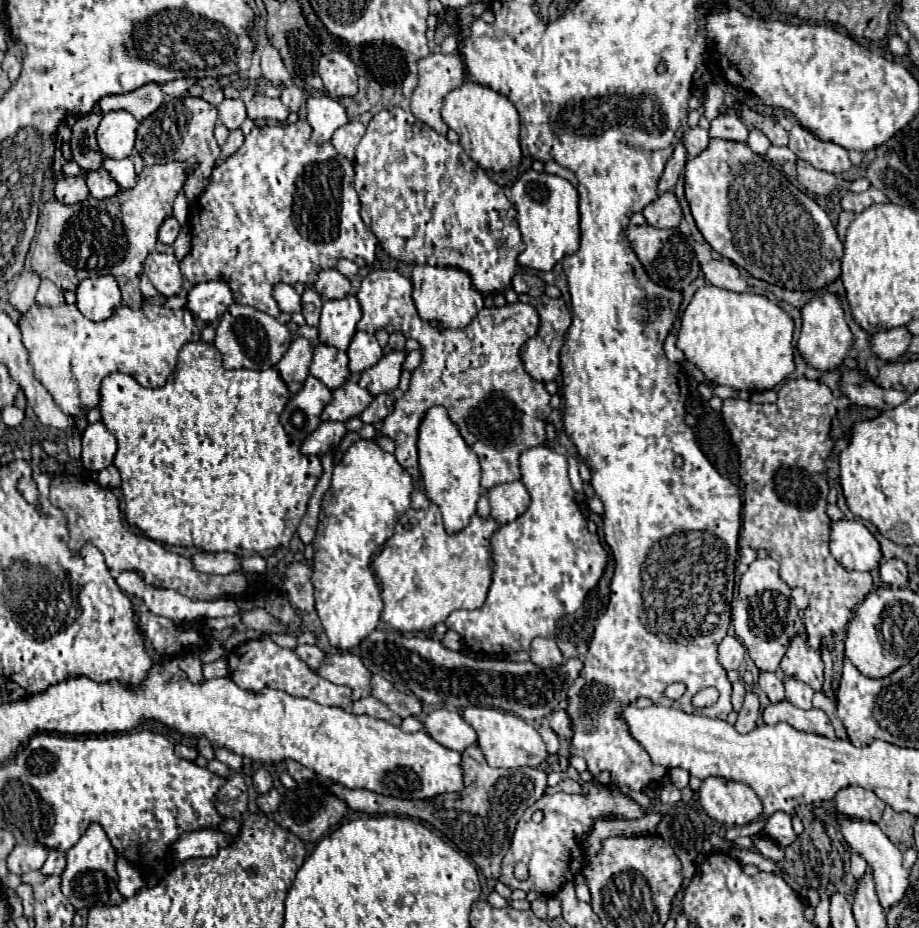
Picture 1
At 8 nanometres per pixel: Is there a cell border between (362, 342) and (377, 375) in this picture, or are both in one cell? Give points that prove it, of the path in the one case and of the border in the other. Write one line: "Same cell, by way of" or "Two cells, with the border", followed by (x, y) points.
Two cells, with the border (357, 377), (359, 375), (362, 375), (362, 372), (365, 372), (366, 370), (372, 368), (372, 366), (375, 366), (385, 356), (386, 351)

